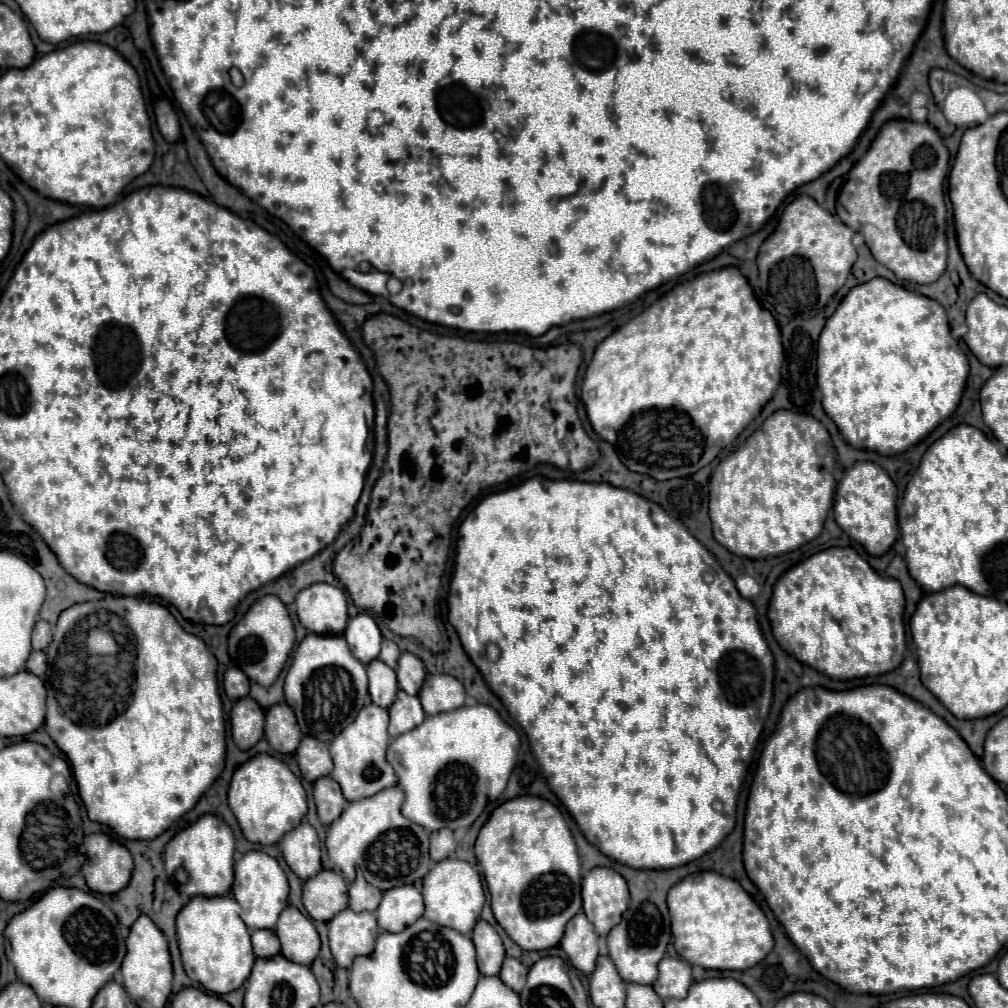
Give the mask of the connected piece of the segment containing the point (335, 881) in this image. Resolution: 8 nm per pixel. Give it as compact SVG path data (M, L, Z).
M322 870L304 882L304 908L314 920L328 922L348 906L348 884L334 870Z

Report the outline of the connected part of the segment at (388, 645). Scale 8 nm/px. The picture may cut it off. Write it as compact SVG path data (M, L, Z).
M384 640L384 642L382 642L380 660L382 660L384 664L388 664L390 668L396 668L396 664L398 664L398 658L400 658L400 650L398 650L396 642L392 642L392 640Z

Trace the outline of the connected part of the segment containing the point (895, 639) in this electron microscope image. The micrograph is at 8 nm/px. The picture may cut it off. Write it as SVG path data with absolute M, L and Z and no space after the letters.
M828 548L788 569L774 586L768 618L778 644L802 664L832 680L880 676L904 660L904 592L898 580L878 576L854 548Z

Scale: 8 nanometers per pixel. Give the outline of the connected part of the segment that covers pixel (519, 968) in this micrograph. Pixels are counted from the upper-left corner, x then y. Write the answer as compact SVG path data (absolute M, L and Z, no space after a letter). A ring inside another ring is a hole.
M506 958L504 960L500 978L508 988L512 988L514 992L520 992L526 984L526 976L528 976L528 968L524 964L520 964L516 958Z

